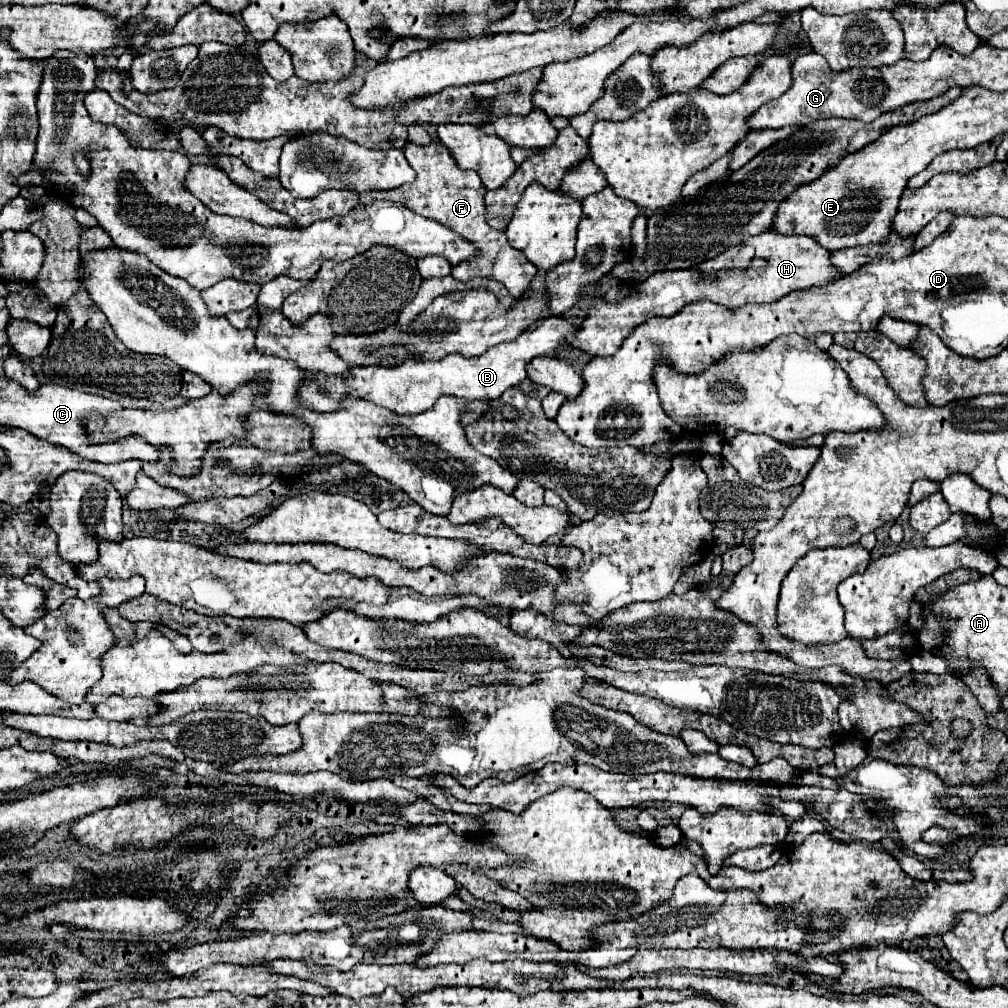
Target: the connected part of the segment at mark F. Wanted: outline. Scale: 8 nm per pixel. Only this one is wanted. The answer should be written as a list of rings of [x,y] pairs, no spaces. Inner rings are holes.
[[[440,141],[430,143],[426,147],[416,145],[416,143],[406,143],[402,149],[404,149],[404,155],[406,155],[410,167],[418,175],[416,181],[410,185],[402,185],[398,189],[390,189],[390,191],[360,193],[360,203],[372,203],[376,199],[388,199],[394,203],[400,201],[410,211],[414,211],[422,217],[434,219],[434,221],[450,227],[452,231],[460,233],[464,239],[472,241],[480,249],[482,255],[468,261],[468,263],[460,263],[458,267],[452,267],[452,277],[458,281],[470,281],[474,277],[488,277],[488,279],[502,283],[514,299],[520,299],[528,291],[530,281],[534,279],[538,269],[518,249],[508,245],[504,231],[492,229],[486,223],[486,219],[484,219],[486,187],[482,187],[478,173],[476,171],[462,171]]]

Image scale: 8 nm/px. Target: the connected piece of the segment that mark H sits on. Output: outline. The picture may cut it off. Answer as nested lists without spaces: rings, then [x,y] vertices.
[[[770,229],[726,249],[714,259],[702,261],[692,269],[658,271],[642,281],[622,303],[608,305],[596,297],[580,331],[568,337],[568,343],[590,355],[614,355],[634,327],[656,315],[676,315],[686,303],[706,299],[724,305],[726,309],[738,309],[748,303],[772,303],[790,291],[822,287],[836,279],[842,279],[842,273],[836,271],[830,263],[830,253],[816,239],[810,239],[808,235],[782,235]]]

